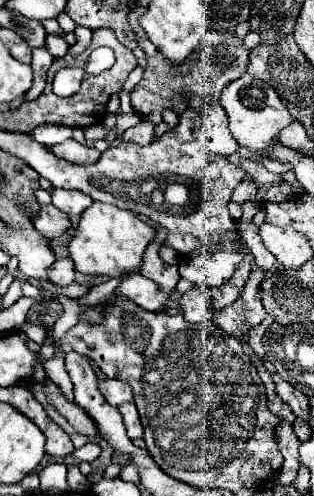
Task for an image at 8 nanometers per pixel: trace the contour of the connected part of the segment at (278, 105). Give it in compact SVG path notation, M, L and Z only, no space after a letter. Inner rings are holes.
M243 74L239 80L231 82L231 84L223 90L223 96L221 96L221 102L219 102L219 104L225 108L225 112L227 112L227 116L229 116L229 128L231 128L233 138L239 142L239 146L249 148L249 150L251 150L255 156L259 156L259 158L261 158L261 156L263 156L263 158L271 158L269 148L281 144L281 142L279 142L279 132L281 132L285 126L289 126L291 122L295 122L295 118L289 114L287 106L285 106L283 100L279 98L279 94L277 94L271 86L267 86L267 90L261 88L261 84L259 84L253 76L249 76L249 74ZM251 90L259 90L259 94L263 94L259 106L253 104L253 102L247 98L247 94L251 94Z

